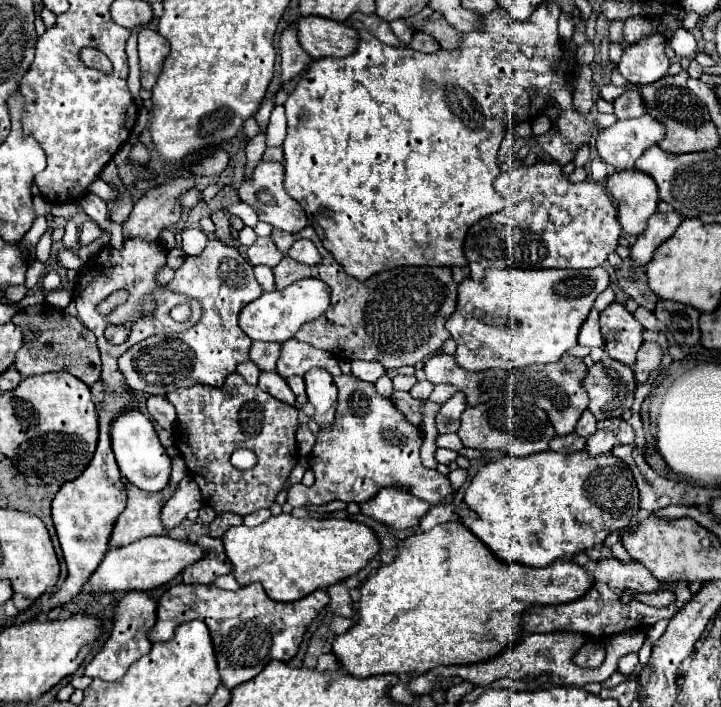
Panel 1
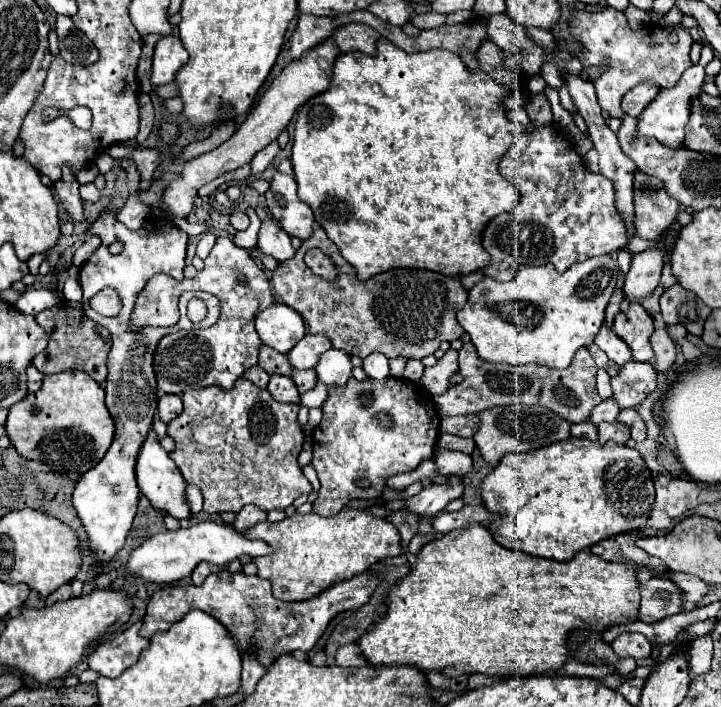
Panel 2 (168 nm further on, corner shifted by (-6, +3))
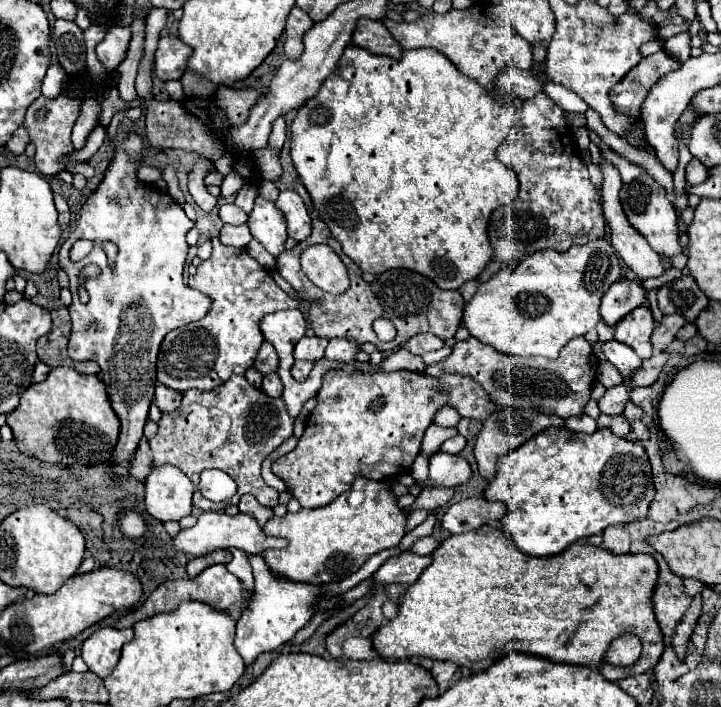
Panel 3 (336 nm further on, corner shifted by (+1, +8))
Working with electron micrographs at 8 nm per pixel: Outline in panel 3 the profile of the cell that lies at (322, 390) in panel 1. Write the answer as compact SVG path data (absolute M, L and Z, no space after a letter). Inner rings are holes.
M343 337L331 339L325 349L325 357L337 359L337 361L351 361L357 353L359 353L359 343L351 339L343 339Z

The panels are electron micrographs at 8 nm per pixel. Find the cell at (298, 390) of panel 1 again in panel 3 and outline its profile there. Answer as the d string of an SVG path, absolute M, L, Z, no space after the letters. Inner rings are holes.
M295 361L291 373L293 373L293 377L295 377L297 381L305 381L305 379L309 377L311 369L313 369L313 363L311 363L311 361Z

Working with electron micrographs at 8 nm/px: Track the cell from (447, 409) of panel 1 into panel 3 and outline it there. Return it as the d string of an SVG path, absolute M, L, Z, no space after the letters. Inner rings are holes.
M461 419L461 421L457 423L457 431L459 431L459 435L463 435L465 439L475 439L477 433L481 431L481 427L483 427L483 423L477 421L477 419Z

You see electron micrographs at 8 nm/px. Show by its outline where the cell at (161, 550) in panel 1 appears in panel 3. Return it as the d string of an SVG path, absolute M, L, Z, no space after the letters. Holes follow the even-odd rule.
M205 511L197 523L191 529L181 531L175 539L173 539L173 547L181 553L185 553L187 557L201 557L207 553L213 553L217 549L229 549L229 547L237 547L243 549L249 555L259 555L267 549L281 549L287 545L287 539L279 539L279 537L269 537L263 533L263 529L259 527L257 519L251 517L251 513L237 513L237 515L227 515L223 511Z

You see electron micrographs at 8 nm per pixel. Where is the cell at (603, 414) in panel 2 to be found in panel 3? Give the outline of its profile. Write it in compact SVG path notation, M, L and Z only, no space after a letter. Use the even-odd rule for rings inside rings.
M621 383L621 385L615 385L611 389L605 391L605 395L599 399L599 409L601 413L607 413L607 415L621 415L623 409L625 409L625 403L629 401L631 397L631 385L629 383Z

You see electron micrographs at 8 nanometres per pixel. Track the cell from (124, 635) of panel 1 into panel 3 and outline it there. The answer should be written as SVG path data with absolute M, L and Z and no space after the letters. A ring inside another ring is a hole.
M113 627L99 629L83 643L81 657L87 663L89 671L97 673L103 679L115 669L123 643L131 639L133 639L131 629L113 629Z

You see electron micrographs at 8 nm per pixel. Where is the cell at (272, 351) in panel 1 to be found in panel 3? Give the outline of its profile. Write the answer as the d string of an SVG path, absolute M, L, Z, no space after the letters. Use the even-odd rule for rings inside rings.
M263 343L261 349L259 349L259 355L257 355L257 361L255 361L255 369L263 375L267 373L273 373L279 365L279 359L277 359L277 353L275 353L275 347L271 343Z

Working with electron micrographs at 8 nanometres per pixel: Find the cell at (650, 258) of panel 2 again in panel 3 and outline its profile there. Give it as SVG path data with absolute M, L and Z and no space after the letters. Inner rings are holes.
M621 279L619 283L615 281L615 285L611 285L603 295L599 315L609 327L615 327L627 313L643 305L643 301L645 301L645 289L641 287L641 281Z

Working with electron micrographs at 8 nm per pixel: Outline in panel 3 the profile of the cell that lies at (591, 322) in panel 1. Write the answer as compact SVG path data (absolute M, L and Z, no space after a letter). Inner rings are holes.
M615 339L603 345L603 353L605 353L605 357L621 371L621 375L623 375L625 381L629 381L631 375L633 375L633 373L641 367L641 363L643 363L631 347L627 347L627 345L623 345L623 343L615 341Z

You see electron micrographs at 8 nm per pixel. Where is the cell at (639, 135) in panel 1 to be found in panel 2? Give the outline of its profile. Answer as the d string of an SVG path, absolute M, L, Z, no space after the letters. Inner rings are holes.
M700 64L690 66L682 78L678 80L678 84L670 90L662 90L656 100L646 106L646 110L638 116L638 124L636 124L636 134L638 136L652 136L658 142L662 142L664 146L670 148L680 148L682 146L682 138L684 138L684 126L688 122L688 108L690 108L690 98L696 98L702 92L702 82L704 82L704 68Z

